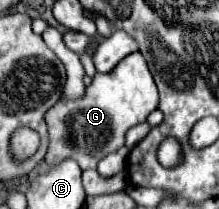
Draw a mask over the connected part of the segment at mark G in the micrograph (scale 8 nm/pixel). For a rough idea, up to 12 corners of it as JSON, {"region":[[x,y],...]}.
{"region":[[140,52],[48,110],[46,162],[82,170],[158,108]]}

